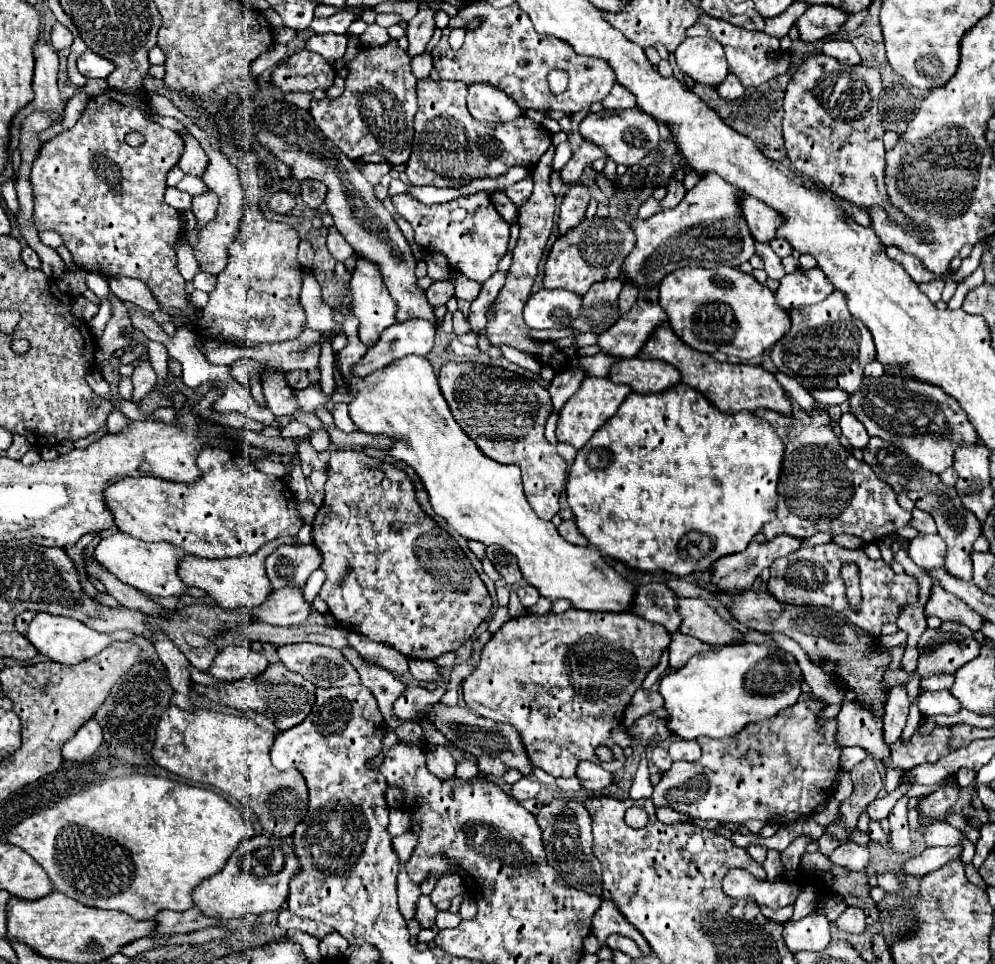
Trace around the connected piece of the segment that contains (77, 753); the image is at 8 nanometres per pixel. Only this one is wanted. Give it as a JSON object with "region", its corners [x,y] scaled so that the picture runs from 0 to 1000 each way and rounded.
{"region":[[[88,747],[74,766],[70,766],[64,776],[62,776],[62,784],[64,788],[70,790],[84,790],[88,788],[103,772],[103,755],[98,753],[96,747]]]}

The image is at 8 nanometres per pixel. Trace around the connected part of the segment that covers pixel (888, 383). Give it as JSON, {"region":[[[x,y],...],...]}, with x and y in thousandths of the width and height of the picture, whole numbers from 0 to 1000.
{"region":[[[886,388],[884,392],[868,392],[866,402],[854,411],[854,427],[868,440],[874,452],[888,454],[901,461],[913,475],[935,490],[949,490],[957,483],[959,467],[965,461],[983,461],[981,444],[957,411],[949,411],[945,402],[917,392],[898,392]]]}

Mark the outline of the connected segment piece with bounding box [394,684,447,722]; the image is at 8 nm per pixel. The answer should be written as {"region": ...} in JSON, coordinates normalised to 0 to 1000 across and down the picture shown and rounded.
{"region":[[[408,710],[404,722],[396,728],[396,741],[404,749],[416,749],[416,745],[422,741],[422,738],[430,731],[441,728],[448,716],[448,710],[440,711],[435,718],[422,714],[422,712],[416,712],[416,710]]]}

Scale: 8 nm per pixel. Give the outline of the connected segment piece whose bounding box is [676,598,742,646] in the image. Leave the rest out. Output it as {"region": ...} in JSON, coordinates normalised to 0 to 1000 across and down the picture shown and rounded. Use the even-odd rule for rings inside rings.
{"region":[[[681,620],[679,633],[685,639],[681,656],[712,666],[714,670],[732,670],[746,664],[746,660],[736,649],[732,649],[714,629],[702,620]]]}

